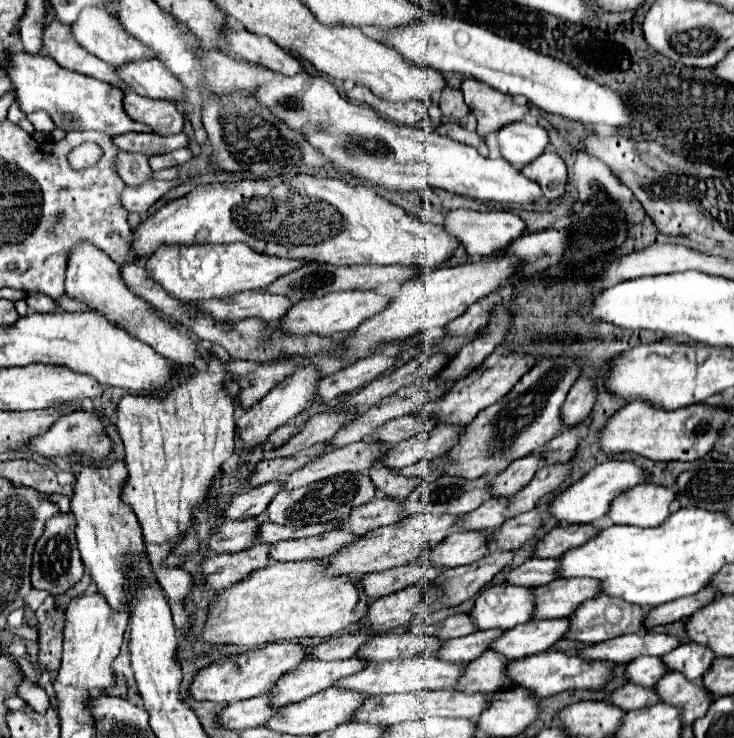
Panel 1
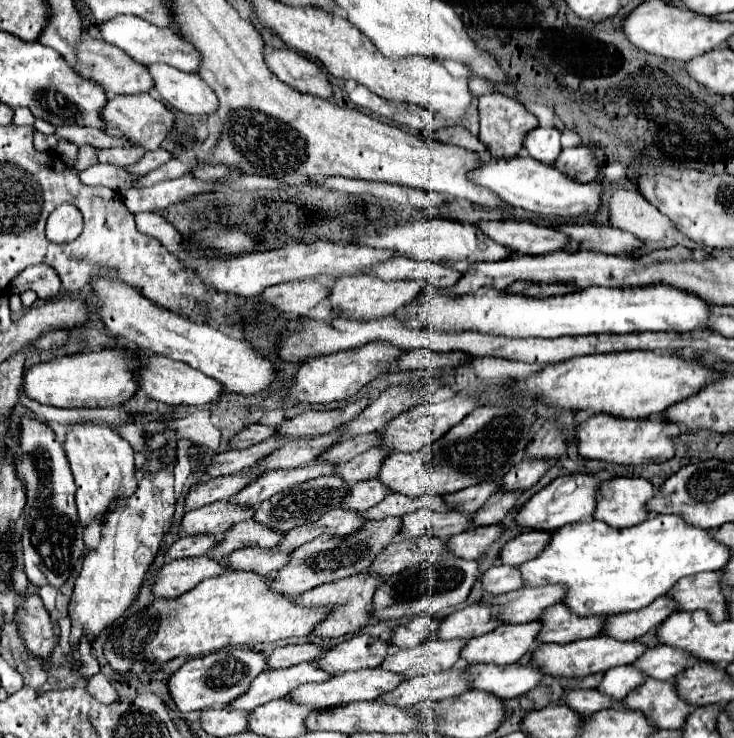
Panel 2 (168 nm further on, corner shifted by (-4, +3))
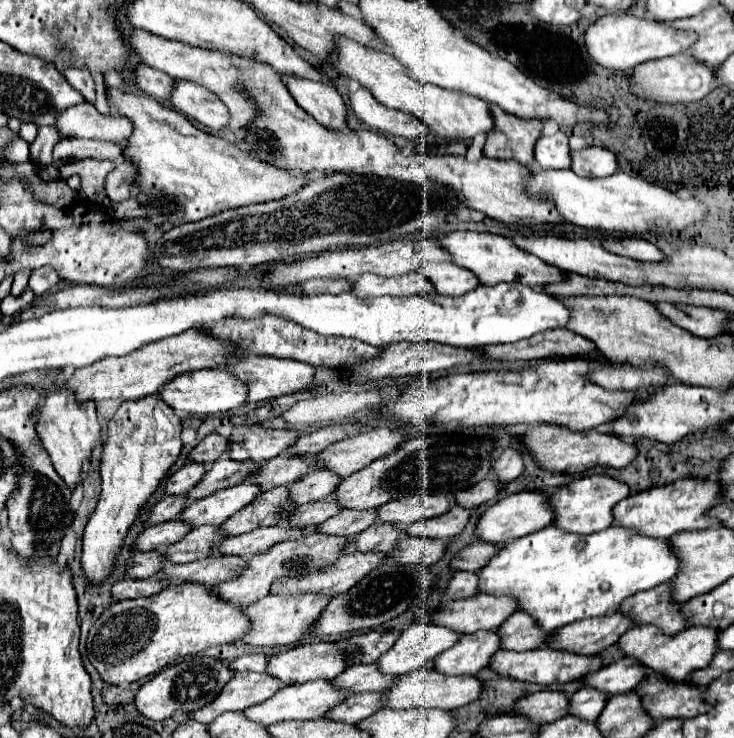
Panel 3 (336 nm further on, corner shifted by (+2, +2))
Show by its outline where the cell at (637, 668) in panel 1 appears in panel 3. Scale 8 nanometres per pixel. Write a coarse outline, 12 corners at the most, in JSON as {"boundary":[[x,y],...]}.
{"boundary":[[580,688],[570,696],[568,714],[594,722],[606,694]]}

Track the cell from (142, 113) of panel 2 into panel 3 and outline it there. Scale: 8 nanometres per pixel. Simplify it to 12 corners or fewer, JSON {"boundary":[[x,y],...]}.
{"boundary":[[88,102],[60,110],[62,138],[122,142],[128,118],[102,116]]}

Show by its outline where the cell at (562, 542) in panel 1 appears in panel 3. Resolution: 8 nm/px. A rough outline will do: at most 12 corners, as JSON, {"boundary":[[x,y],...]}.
{"boundary":[[472,542],[452,560],[454,570],[480,570],[500,550],[496,544]]}

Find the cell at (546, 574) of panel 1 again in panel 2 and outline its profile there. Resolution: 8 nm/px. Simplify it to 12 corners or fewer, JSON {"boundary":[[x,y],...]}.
{"boundary":[[500,565],[482,575],[484,593],[524,587],[518,567]]}

